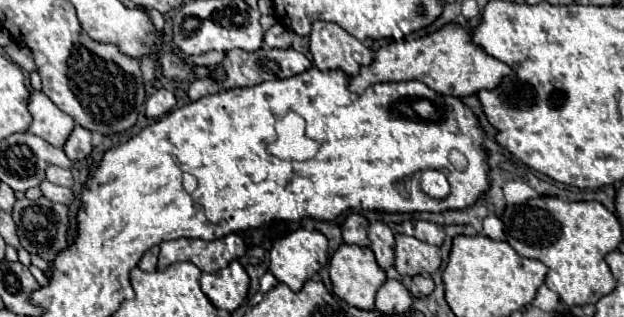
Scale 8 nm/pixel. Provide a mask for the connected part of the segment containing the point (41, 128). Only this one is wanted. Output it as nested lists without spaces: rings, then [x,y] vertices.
[[[31,92],[29,112],[33,116],[29,132],[47,140],[51,146],[63,148],[75,128],[75,120],[61,112],[43,92]]]

